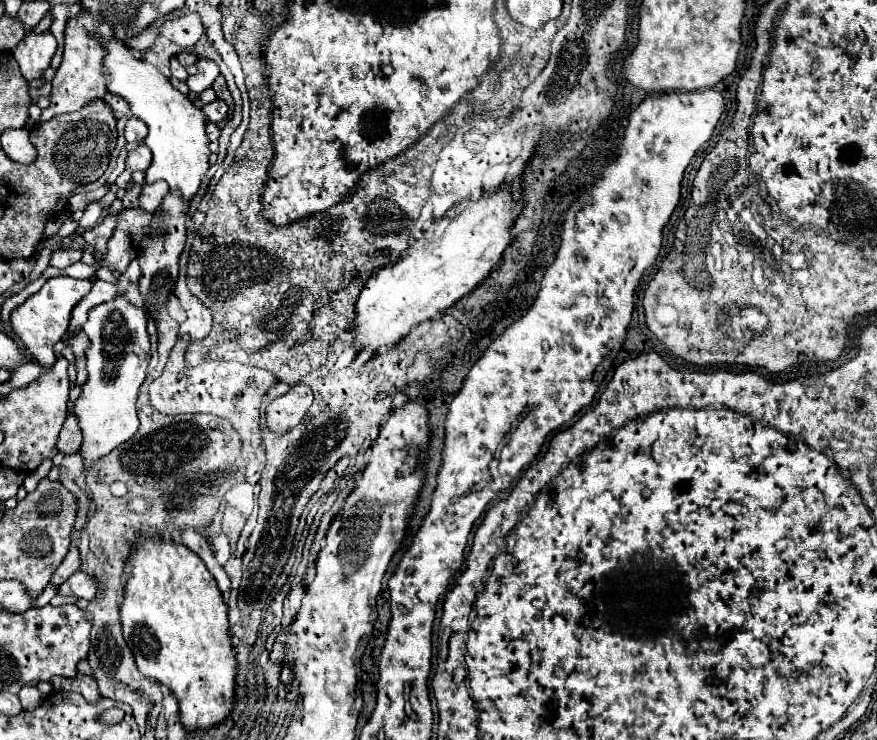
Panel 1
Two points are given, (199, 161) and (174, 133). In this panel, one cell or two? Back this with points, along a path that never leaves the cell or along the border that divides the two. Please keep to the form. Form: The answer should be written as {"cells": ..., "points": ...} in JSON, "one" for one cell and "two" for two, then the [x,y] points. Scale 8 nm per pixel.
{"cells":"one","points":[[186,147]]}

